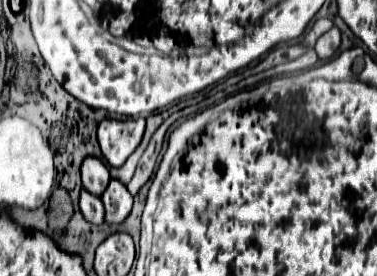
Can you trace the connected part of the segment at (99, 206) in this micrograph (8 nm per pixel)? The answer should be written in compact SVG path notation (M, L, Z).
M81 191L81 201L79 201L79 207L81 207L81 213L83 217L89 221L89 223L95 223L95 225L101 225L103 223L103 203L99 197L87 193L87 191Z

